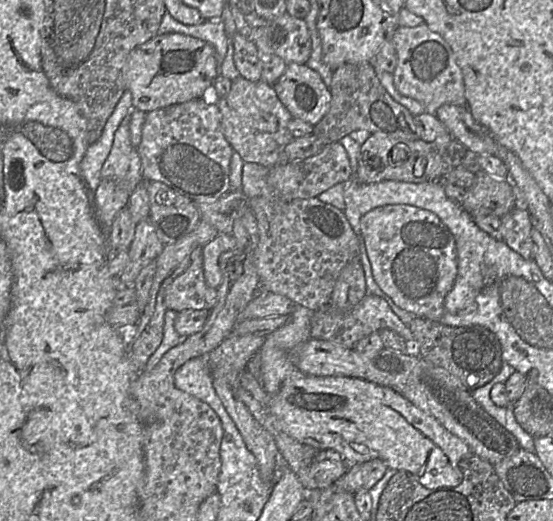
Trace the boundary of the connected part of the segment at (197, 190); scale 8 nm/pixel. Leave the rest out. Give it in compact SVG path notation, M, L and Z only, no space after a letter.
M202 97L148 112L142 129L141 142L136 149L141 160L142 175L145 181L161 182L193 203L212 203L230 192L230 164L234 150L224 136L222 116L217 103L207 103Z

